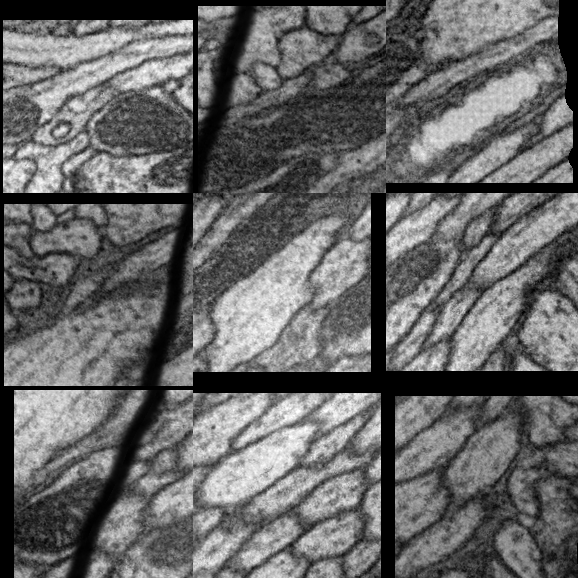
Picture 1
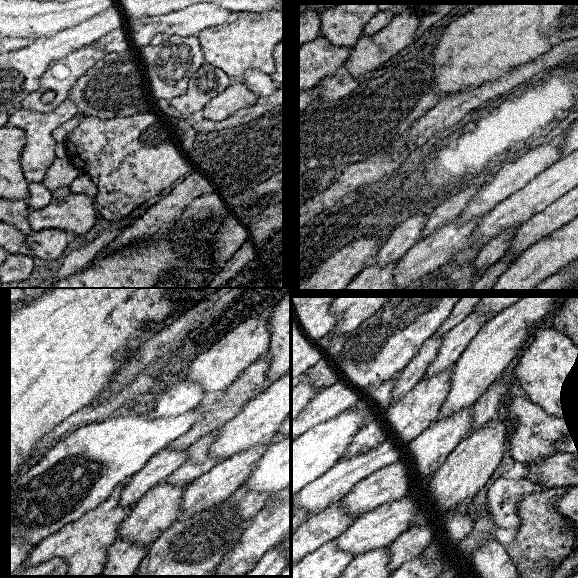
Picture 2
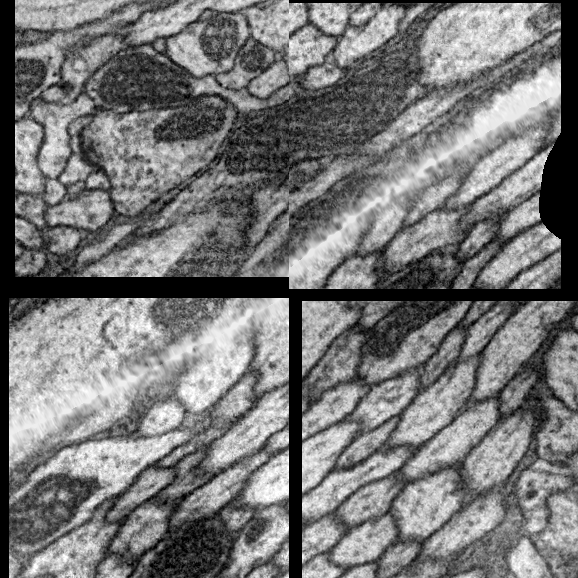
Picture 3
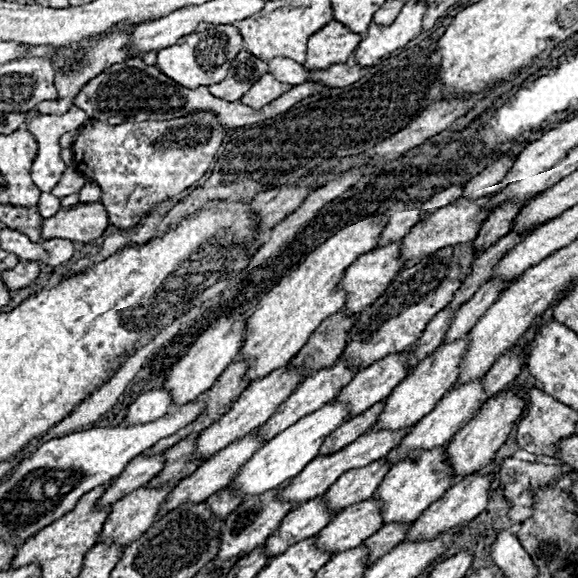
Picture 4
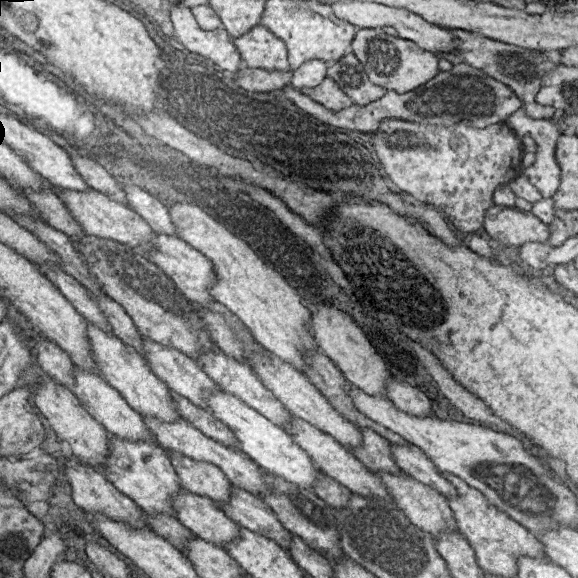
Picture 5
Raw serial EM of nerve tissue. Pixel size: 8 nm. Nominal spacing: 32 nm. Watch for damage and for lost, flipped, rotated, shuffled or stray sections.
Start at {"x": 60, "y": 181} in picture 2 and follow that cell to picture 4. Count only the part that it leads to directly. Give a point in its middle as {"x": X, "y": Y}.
{"x": 70, "y": 183}

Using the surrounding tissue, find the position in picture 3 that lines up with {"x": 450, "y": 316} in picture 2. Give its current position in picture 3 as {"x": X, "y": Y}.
{"x": 467, "y": 313}

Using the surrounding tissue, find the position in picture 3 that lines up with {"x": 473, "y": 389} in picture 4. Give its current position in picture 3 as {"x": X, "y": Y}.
{"x": 493, "y": 400}

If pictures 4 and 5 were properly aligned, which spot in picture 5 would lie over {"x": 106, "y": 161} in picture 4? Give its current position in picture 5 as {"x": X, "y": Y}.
{"x": 486, "y": 165}

